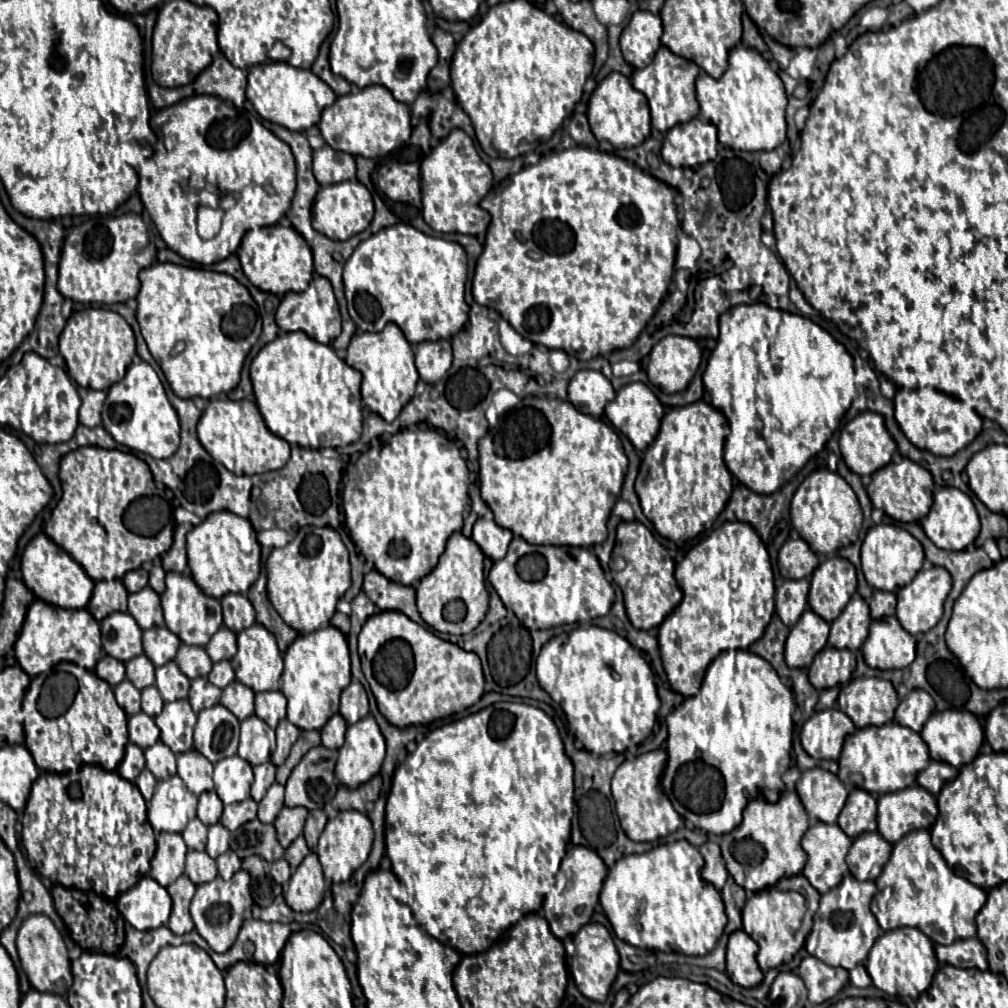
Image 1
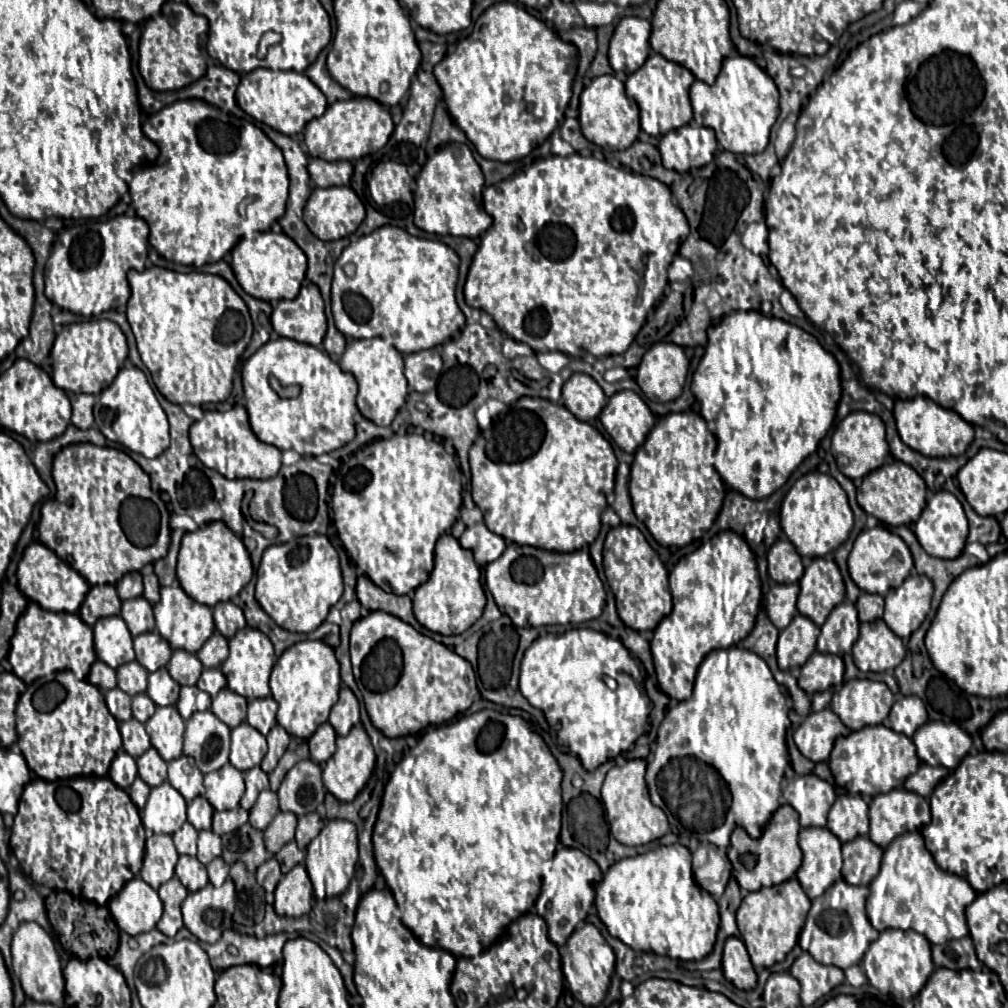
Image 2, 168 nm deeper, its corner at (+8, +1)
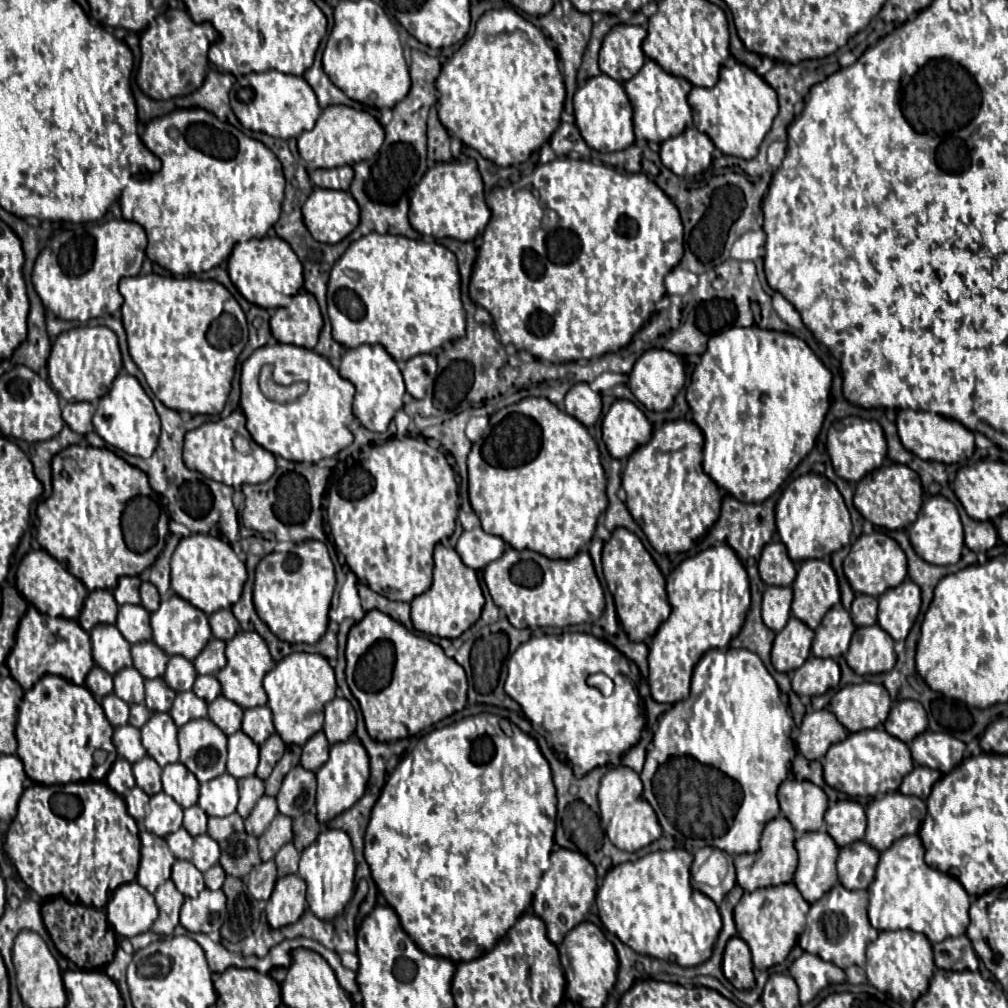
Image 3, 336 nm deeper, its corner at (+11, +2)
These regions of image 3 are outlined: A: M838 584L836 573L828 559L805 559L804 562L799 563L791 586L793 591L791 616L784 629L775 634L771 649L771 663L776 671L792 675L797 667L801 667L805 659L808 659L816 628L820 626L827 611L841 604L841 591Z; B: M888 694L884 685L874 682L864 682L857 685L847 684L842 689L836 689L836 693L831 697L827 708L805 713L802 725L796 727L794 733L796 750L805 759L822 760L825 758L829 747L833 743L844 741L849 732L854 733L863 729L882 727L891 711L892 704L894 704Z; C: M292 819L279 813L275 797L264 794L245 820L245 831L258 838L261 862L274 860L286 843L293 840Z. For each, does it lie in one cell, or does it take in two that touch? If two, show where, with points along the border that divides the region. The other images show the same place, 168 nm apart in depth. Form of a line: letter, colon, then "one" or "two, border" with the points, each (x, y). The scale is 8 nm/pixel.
A: two, border (791, 616), (796, 616), (814, 630)
B: two, border (826, 709), (835, 716), (848, 732)
C: two, border (278, 812), (268, 825), (259, 838)

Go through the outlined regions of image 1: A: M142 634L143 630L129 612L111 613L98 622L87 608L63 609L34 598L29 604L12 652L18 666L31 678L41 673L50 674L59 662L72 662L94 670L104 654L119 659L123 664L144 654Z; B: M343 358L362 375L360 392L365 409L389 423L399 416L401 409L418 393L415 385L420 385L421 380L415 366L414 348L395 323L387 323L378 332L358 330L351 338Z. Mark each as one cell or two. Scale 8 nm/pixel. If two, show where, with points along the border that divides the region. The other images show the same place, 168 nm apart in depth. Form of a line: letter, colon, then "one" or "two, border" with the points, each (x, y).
A: two, border (100, 622), (101, 645), (104, 653)
B: one

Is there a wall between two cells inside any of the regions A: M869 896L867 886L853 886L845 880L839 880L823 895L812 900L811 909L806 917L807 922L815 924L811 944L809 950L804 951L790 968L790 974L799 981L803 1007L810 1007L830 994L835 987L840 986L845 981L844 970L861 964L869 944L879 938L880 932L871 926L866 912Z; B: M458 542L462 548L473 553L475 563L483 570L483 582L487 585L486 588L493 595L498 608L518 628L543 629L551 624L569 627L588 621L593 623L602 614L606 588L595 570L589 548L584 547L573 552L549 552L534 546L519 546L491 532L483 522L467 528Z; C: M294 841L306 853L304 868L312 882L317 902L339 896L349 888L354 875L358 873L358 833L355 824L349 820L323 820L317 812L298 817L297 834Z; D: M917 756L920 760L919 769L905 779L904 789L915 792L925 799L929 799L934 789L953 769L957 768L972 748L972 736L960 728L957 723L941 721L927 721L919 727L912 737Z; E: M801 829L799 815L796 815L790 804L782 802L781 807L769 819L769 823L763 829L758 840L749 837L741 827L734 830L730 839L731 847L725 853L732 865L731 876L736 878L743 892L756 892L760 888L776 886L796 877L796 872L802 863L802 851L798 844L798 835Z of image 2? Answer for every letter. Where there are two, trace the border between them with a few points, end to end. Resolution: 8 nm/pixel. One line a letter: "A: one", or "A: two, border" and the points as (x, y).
A: two, border (808, 951), (821, 963), (836, 965), (843, 971)
B: two, border (507, 542), (504, 550), (483, 569)
C: two, border (326, 821), (316, 836), (306, 846), (305, 851)
D: two, border (920, 763), (929, 763), (933, 766), (942, 765), (950, 770)
E: one

